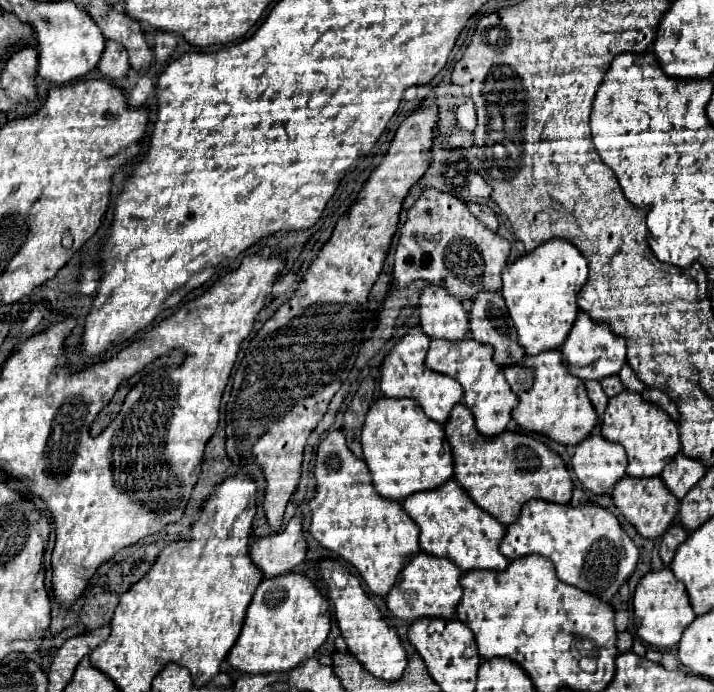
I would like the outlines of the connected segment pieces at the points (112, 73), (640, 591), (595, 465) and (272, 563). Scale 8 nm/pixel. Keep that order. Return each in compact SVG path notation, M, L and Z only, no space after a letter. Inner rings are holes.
M106 41L106 47L104 47L104 55L100 59L100 73L108 79L108 81L122 81L130 69L130 63L128 63L128 51L120 45L120 43L112 43L112 41Z
M668 567L660 571L650 571L638 581L632 599L632 609L634 609L634 623L636 623L638 637L642 641L648 641L650 647L658 647L658 649L676 647L682 631L696 617L696 613L690 607L688 593L684 591L684 583L680 583Z
M588 435L576 445L572 457L574 475L592 493L608 493L626 475L626 465L624 447L606 441L602 435Z
M292 517L288 525L274 533L252 543L250 559L262 571L264 579L280 577L290 573L306 557L306 541L302 535L302 519Z

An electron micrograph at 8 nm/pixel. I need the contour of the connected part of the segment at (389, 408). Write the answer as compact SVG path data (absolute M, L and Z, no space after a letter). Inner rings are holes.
M390 397L378 399L366 413L366 421L362 427L362 451L364 451L364 461L368 465L368 471L372 475L374 489L386 499L402 501L404 497L416 491L436 489L452 477L452 451L444 437L444 427L428 419L420 403L416 403L416 399L406 399L406 397L404 399L390 399Z

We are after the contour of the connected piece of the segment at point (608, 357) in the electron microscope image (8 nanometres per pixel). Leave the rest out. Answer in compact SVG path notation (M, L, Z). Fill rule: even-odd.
M580 311L568 339L562 345L562 359L568 367L576 369L576 377L582 381L586 379L604 379L608 375L618 375L620 367L626 363L626 341L612 331L606 321L596 321L588 313Z

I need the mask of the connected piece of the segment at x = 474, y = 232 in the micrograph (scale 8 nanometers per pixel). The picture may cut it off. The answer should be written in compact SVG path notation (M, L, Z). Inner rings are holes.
M424 189L418 201L408 209L408 219L400 229L394 279L404 287L414 279L440 283L458 299L470 299L482 289L500 289L500 273L506 267L510 243L484 227L466 207L466 203L438 189Z

